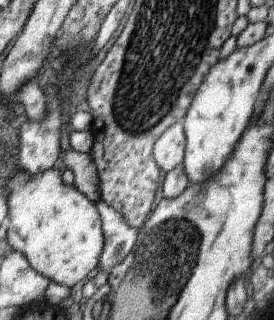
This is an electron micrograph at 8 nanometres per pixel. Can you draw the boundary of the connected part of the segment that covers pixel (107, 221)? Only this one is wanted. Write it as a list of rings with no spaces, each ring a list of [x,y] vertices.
[[[104,200],[97,204],[98,214],[102,218],[102,232],[104,232],[104,250],[98,258],[98,268],[110,274],[135,247],[140,236],[139,229],[130,226],[126,219]]]

